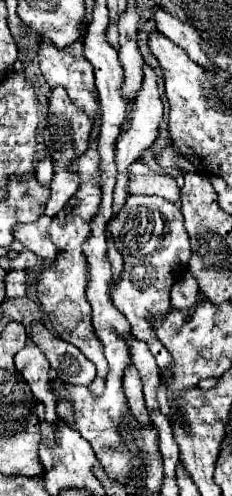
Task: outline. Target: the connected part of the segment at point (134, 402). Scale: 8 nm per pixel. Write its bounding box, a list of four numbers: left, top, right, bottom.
[123,365,153,427]

